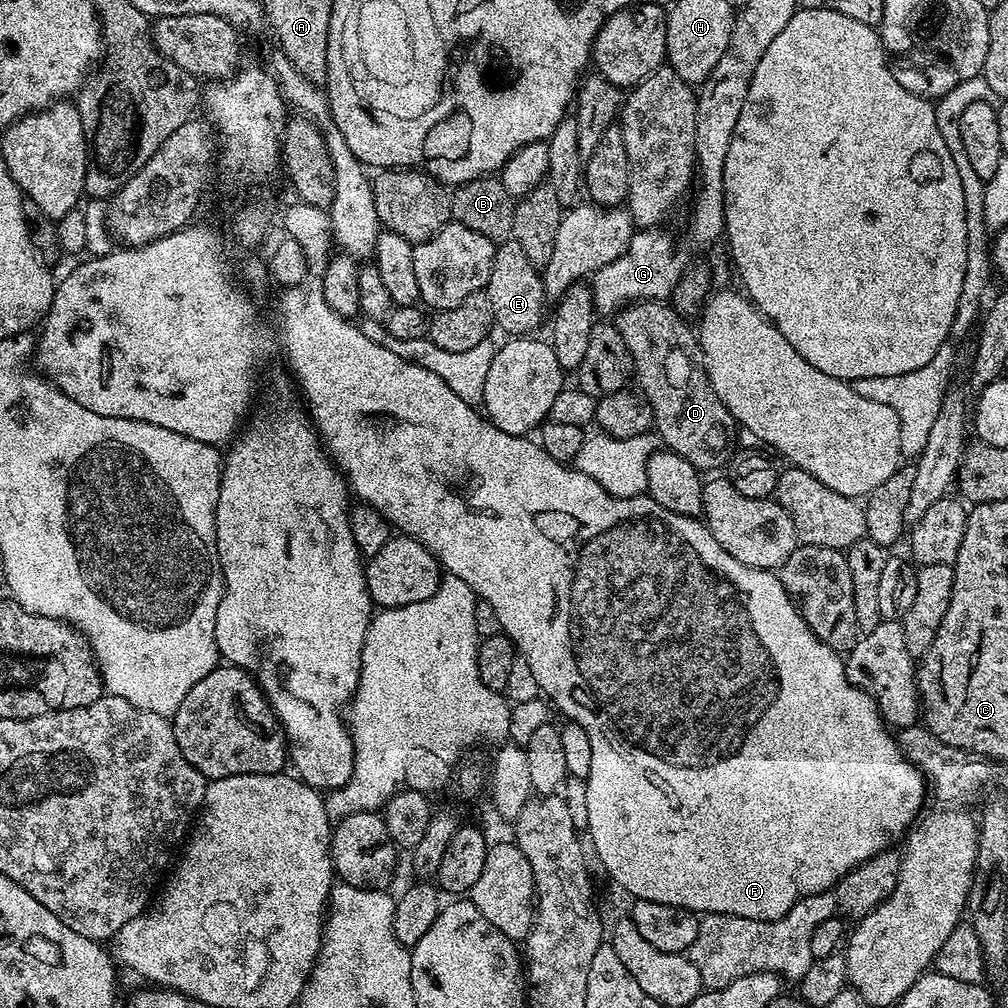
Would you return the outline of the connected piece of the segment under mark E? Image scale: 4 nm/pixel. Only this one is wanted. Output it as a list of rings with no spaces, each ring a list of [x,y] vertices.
[[[505,240],[497,247],[486,291],[490,298],[490,310],[495,327],[508,332],[504,334],[520,338],[525,334],[535,333],[532,331],[543,320],[545,323],[544,304],[546,305],[546,297],[543,275],[538,271],[537,265],[532,264],[530,258],[526,258],[526,250],[522,250],[522,246],[518,246],[516,240]]]

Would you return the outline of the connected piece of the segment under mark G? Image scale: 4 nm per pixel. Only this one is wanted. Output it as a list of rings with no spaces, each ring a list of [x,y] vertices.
[[[663,227],[641,228],[633,231],[630,246],[614,262],[602,266],[590,280],[595,311],[619,313],[629,302],[642,300],[667,301],[690,261],[676,240]]]

